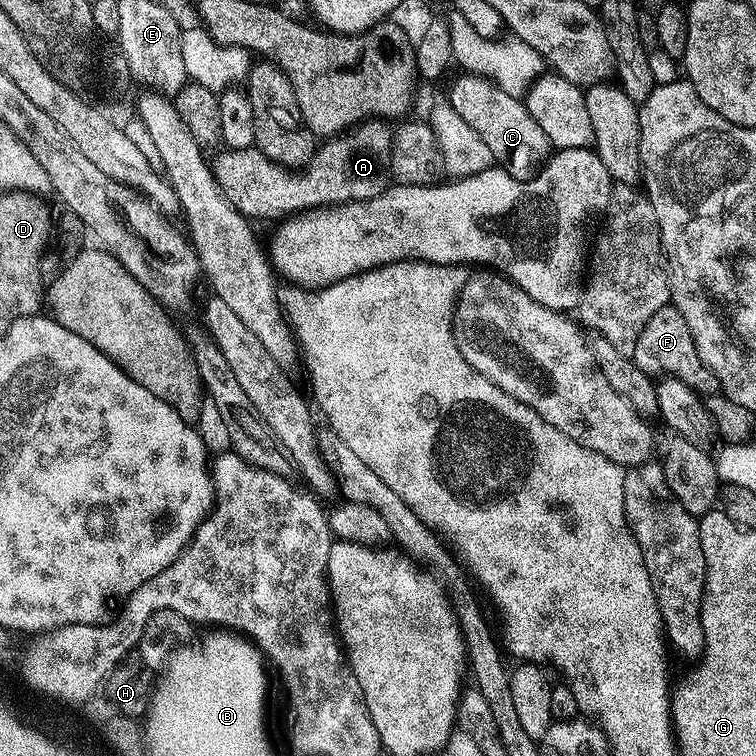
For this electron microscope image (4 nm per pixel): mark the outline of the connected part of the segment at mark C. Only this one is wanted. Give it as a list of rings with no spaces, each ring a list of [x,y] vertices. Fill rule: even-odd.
[[[460,74],[452,86],[450,102],[467,124],[471,126],[490,146],[493,161],[515,180],[523,181],[531,177],[550,155],[550,145],[542,126],[530,118],[530,110],[523,99],[506,94],[506,90],[496,87],[480,76]]]

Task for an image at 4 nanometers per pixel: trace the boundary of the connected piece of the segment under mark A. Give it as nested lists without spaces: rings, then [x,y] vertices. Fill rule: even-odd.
[[[374,118],[345,134],[325,139],[311,162],[299,170],[275,164],[255,146],[221,151],[216,164],[214,160],[216,182],[224,197],[253,221],[276,222],[305,208],[369,200],[382,194],[390,184],[393,129],[384,124],[387,123],[383,119]]]

